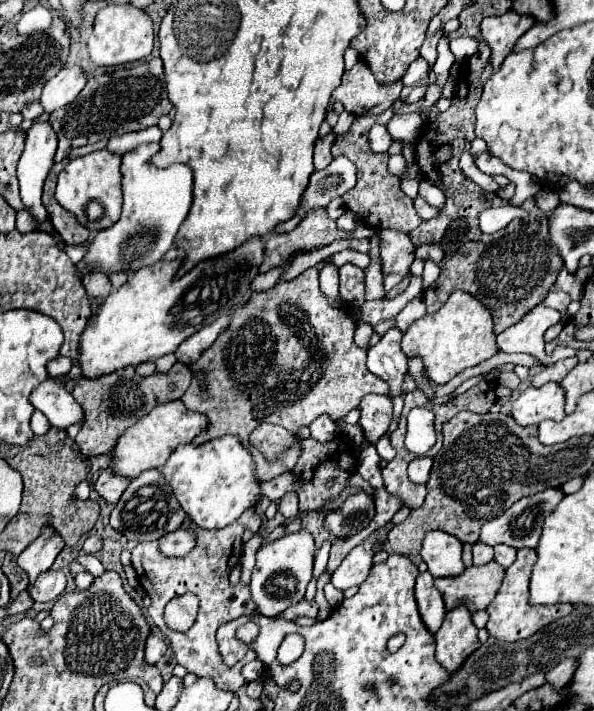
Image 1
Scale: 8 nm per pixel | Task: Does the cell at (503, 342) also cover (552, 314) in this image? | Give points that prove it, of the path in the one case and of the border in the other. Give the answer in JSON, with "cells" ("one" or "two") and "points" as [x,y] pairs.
{"cells":"one","points":[[529,328]]}

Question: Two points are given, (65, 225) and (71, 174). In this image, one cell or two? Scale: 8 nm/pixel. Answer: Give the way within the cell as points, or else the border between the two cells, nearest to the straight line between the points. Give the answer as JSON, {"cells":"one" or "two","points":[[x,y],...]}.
{"cells":"two","points":[[71,161],[58,175],[55,196],[58,203],[66,211],[71,211],[72,215],[75,215],[76,219],[84,227],[92,231]]}

